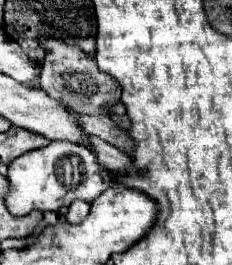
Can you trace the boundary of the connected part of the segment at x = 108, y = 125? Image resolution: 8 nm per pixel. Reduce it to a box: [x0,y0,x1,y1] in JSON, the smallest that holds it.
[74,114,132,150]

